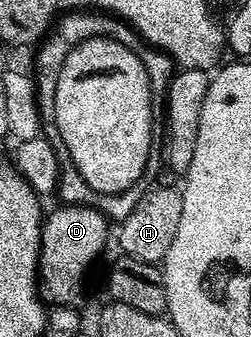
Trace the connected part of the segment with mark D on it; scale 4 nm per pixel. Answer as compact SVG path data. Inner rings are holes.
M57 205L53 212L46 214L41 228L41 248L37 258L37 277L39 291L42 296L50 295L52 301L59 307L77 307L80 299L85 295L85 282L89 279L89 270L93 262L105 251L105 242L111 239L111 223L103 213L93 207L70 207Z

